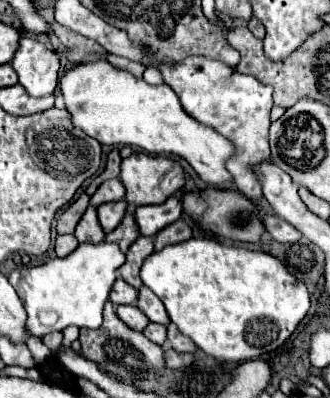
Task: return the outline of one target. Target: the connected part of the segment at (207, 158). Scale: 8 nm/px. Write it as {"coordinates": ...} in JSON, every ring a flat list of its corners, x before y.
{"coordinates":[[106,59,80,63,64,73,60,89,74,127,94,137,102,145,134,145,156,155,174,155,186,159,202,181,222,185,232,181,224,161,234,155,234,145,214,129,190,119,178,97,166,85,146,85,132,73,110,67]]}

